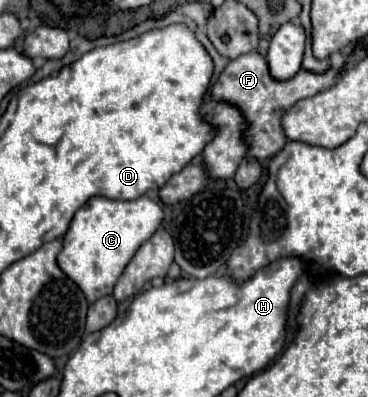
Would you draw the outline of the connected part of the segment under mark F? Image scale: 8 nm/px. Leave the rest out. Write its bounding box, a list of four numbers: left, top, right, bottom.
[211,52,339,162]

